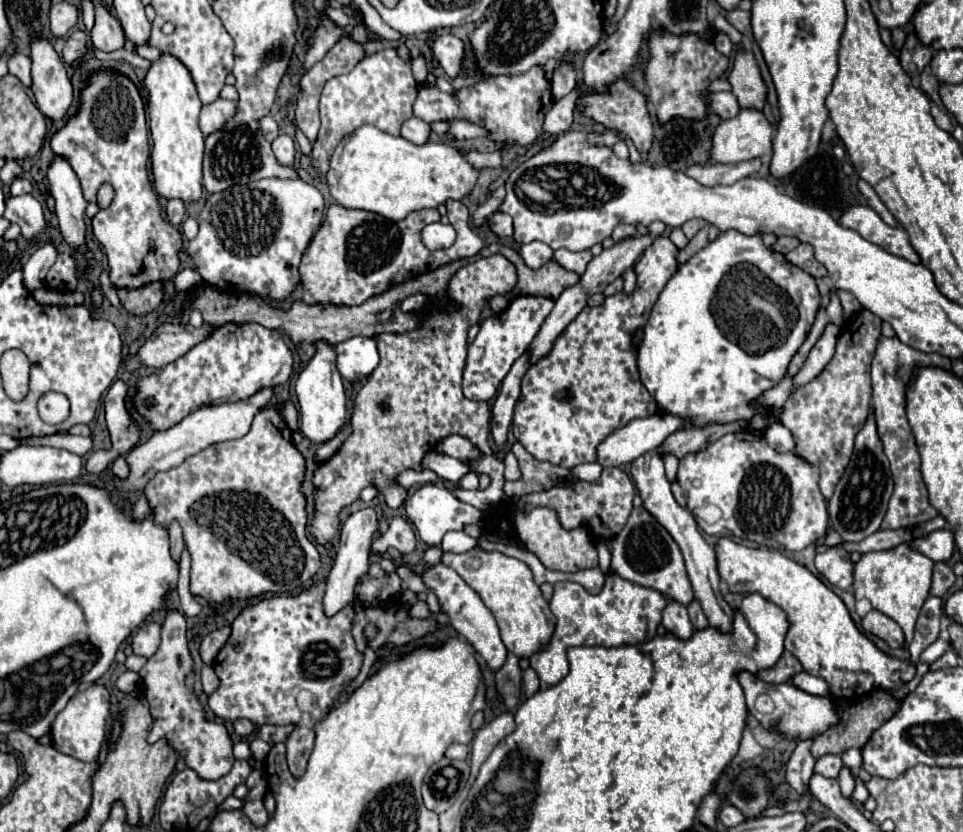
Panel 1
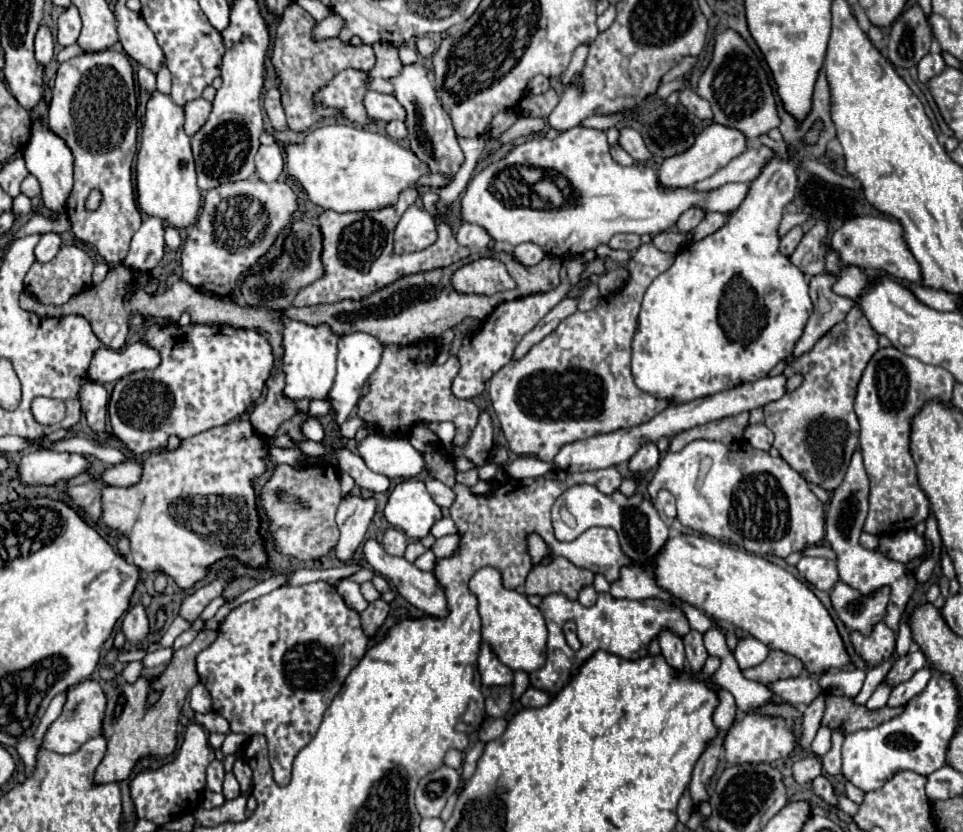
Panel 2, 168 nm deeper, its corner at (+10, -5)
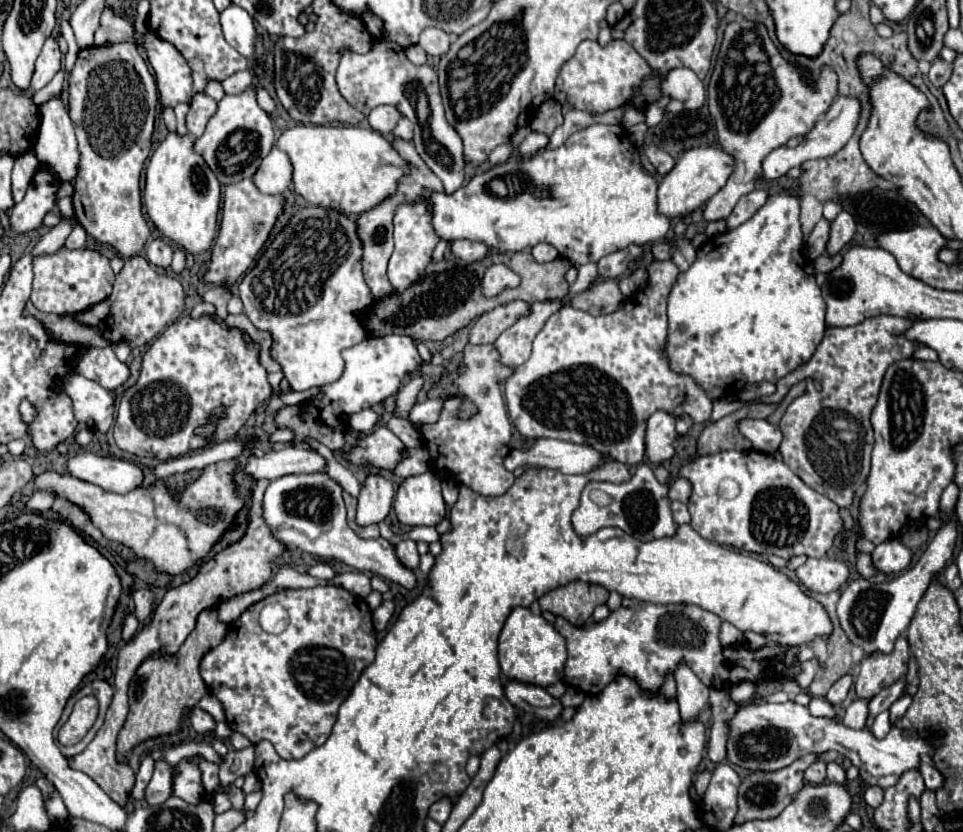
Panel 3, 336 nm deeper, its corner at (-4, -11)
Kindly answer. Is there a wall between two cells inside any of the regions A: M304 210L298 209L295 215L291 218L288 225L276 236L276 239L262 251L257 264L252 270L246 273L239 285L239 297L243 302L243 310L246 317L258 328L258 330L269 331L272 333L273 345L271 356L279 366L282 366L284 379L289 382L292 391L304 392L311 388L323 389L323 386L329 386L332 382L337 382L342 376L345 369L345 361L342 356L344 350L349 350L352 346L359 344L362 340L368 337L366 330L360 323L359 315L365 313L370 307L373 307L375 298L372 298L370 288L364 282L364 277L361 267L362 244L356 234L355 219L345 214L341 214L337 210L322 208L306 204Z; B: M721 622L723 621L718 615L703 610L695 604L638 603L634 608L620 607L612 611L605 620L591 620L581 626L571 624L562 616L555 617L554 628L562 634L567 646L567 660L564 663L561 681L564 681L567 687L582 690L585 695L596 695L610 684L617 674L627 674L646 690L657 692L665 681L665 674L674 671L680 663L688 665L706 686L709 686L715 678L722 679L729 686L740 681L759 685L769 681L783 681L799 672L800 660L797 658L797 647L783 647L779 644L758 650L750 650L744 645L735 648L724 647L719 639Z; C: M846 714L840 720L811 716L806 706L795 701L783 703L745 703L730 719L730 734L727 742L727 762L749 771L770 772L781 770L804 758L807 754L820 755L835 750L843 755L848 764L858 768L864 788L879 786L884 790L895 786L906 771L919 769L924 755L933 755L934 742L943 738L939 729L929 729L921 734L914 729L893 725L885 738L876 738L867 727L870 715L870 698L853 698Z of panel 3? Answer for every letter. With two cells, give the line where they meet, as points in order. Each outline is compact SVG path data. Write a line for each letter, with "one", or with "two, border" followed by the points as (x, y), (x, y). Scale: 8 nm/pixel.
A: one
B: one
C: two, border (839, 720), (853, 729), (867, 727)

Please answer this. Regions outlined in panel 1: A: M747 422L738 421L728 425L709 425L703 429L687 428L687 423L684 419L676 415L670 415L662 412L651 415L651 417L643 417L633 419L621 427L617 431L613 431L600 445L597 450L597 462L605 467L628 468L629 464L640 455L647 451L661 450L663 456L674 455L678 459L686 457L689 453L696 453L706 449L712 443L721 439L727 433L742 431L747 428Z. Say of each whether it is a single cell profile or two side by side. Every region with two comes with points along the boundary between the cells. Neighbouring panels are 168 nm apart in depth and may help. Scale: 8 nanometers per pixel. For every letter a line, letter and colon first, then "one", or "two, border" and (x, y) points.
A: two, border (686, 428), (674, 430), (661, 443), (660, 448)

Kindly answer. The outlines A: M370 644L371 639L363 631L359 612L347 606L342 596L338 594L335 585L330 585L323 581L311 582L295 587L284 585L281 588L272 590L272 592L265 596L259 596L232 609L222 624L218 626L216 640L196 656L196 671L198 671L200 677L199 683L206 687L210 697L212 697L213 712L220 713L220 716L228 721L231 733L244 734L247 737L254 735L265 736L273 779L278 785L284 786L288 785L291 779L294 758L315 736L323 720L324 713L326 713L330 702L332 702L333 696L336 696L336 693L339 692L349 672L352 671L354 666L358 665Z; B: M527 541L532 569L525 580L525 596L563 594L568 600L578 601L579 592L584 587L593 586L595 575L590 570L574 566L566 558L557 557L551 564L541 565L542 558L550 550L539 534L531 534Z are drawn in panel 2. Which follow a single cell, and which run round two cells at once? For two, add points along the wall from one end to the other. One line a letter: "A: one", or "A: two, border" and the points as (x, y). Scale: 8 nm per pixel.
A: one
B: one

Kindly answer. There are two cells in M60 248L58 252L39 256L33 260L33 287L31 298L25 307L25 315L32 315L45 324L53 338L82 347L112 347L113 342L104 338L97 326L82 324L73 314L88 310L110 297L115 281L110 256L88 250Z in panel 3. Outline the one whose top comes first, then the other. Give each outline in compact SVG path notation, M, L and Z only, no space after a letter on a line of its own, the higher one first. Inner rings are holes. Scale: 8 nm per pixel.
M60 248L58 252L39 256L33 260L33 287L30 301L42 312L54 314L77 314L88 310L110 297L115 281L110 256L88 250Z
M29 301L26 303L25 315L32 315L38 318L42 324L45 324L49 334L62 342L82 345L85 348L107 348L113 345L111 340L104 338L97 326L82 324L71 314L59 315L42 312L42 310L35 308L34 304Z

